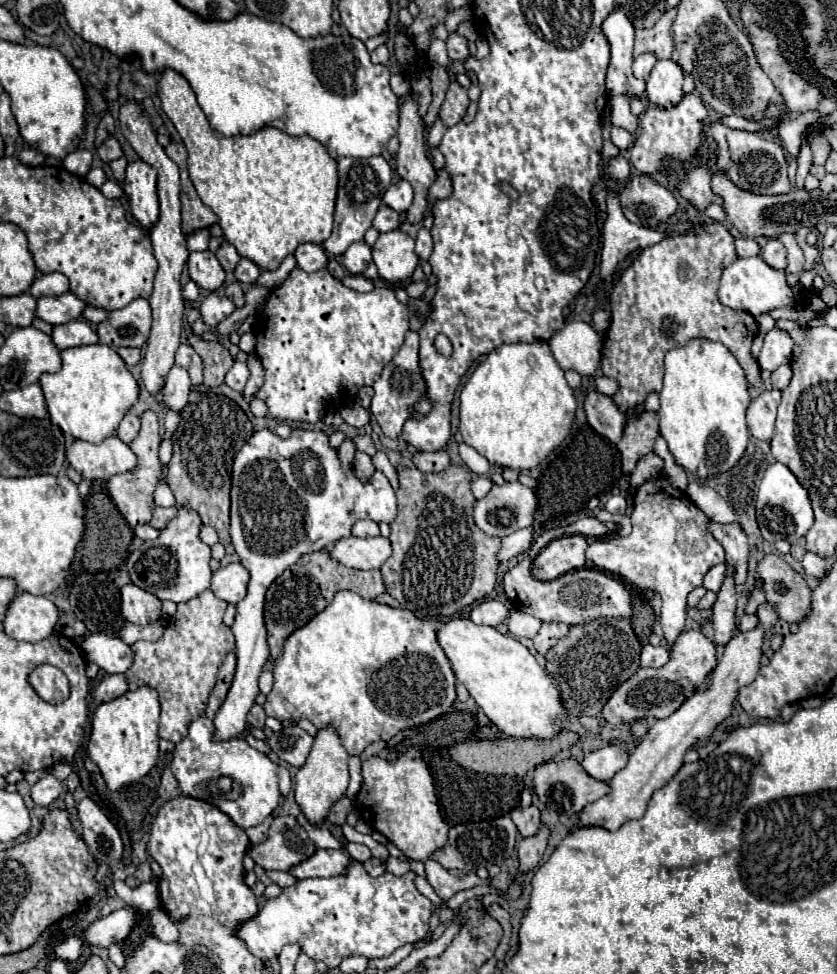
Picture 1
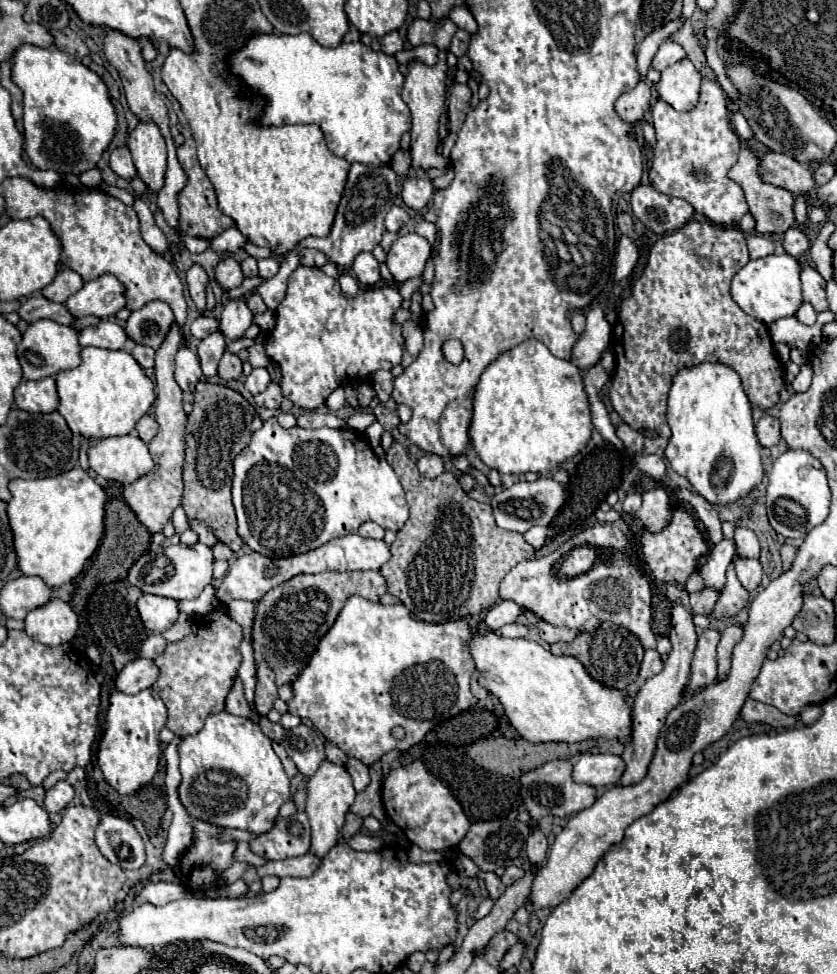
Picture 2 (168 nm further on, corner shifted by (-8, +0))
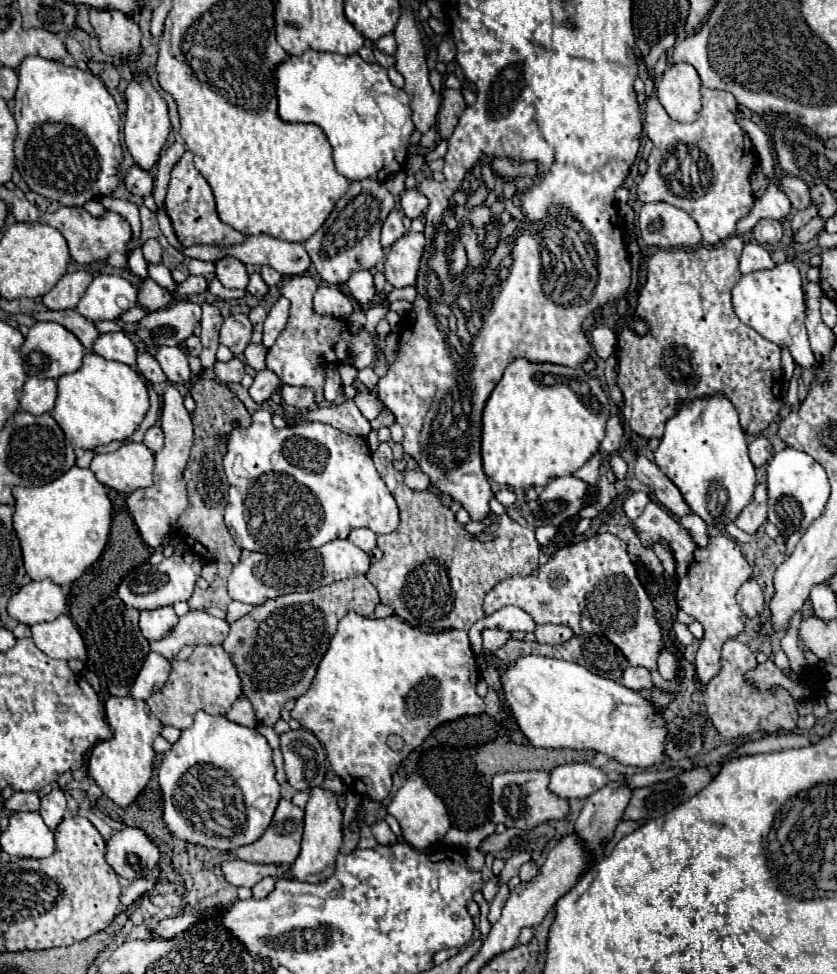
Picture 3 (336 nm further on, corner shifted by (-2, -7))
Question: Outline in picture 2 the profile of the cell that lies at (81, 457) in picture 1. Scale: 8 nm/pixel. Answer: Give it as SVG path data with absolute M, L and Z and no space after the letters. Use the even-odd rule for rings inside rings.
M134 434L104 438L88 450L90 468L106 478L122 484L132 484L154 468L154 460L146 442Z

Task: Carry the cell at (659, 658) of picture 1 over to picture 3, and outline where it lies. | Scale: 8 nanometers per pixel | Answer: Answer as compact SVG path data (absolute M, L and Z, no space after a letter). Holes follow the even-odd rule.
M628 667L622 675L622 683L632 691L650 689L654 685L652 683L652 673L646 667Z

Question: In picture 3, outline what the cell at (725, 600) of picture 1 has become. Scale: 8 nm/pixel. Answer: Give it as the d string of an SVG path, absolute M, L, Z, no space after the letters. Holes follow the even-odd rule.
M728 639L722 645L720 653L720 673L706 685L704 691L704 701L706 701L706 711L714 727L720 731L724 739L740 739L750 733L768 733L768 735L780 735L780 733L790 733L796 729L798 713L796 713L796 703L784 689L776 691L760 691L752 685L746 683L744 673L752 667L756 667L756 657L754 653L740 643L738 639Z

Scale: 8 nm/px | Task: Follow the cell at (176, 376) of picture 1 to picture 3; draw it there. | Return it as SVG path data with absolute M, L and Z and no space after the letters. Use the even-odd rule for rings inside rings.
M160 347L156 359L158 359L158 363L170 383L186 385L190 381L192 373L188 367L188 359L178 347Z

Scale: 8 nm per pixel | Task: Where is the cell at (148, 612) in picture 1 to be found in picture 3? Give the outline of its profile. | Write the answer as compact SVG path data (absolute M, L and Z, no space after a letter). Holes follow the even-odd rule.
M160 607L154 611L140 611L140 629L148 641L156 641L166 637L170 629L174 629L178 617L172 607Z

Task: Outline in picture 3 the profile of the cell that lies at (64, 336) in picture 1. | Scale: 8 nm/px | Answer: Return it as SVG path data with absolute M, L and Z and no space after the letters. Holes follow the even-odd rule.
M122 331L100 335L98 341L94 341L92 351L104 359L120 361L120 363L126 363L130 367L136 365L136 345Z

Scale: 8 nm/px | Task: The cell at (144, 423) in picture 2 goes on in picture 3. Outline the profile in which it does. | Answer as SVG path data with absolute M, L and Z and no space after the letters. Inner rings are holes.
M154 425L154 427L150 427L148 431L146 431L146 435L144 435L144 441L142 441L150 451L160 451L162 447L164 447L164 435L162 435L162 429L158 427L158 425Z

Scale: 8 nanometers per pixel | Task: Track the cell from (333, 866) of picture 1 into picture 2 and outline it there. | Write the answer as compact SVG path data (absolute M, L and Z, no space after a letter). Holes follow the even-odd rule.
M312 852L304 854L304 856L296 856L296 858L286 858L286 860L278 860L278 862L264 862L262 866L256 866L258 876L266 876L266 874L274 874L278 878L284 876L308 876L312 874L312 870L316 870L316 866L320 864L320 858L316 858Z

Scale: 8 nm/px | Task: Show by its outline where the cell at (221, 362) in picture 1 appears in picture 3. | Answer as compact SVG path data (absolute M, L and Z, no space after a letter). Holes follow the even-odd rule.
M232 359L228 363L216 363L214 365L214 373L222 383L240 383L240 379L244 377L244 363L240 359Z

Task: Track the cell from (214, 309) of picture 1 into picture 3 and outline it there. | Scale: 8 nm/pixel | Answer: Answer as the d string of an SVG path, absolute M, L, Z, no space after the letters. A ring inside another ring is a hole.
M230 315L220 329L220 343L226 345L228 349L232 349L234 355L242 353L246 349L246 345L250 343L250 335L252 335L252 323L246 317L246 323L240 321L238 317Z

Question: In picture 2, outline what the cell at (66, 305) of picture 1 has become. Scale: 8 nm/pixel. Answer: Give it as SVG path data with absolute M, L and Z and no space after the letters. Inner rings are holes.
M114 274L98 276L96 280L86 282L82 290L78 290L72 298L68 298L66 306L74 318L88 314L94 314L98 318L116 316L116 312L126 306L124 286Z

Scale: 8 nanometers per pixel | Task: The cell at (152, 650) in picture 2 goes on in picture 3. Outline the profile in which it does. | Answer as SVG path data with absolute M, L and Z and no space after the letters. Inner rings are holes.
M190 609L184 617L180 617L170 635L150 643L150 651L166 659L174 659L184 645L222 645L228 631L230 625L224 619L216 619L200 609Z

